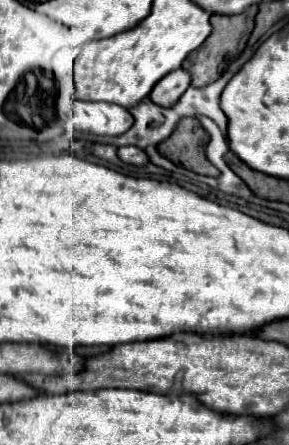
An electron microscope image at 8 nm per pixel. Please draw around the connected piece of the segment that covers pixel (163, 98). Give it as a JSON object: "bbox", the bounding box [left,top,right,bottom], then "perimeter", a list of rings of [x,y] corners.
{"bbox":[150,69,190,107],"perimeter":[[[176,69],[176,71],[168,73],[164,79],[160,79],[160,83],[156,83],[150,99],[156,105],[170,107],[170,103],[176,103],[176,99],[182,97],[182,93],[188,89],[188,85],[190,85],[190,73],[184,69]]]}

